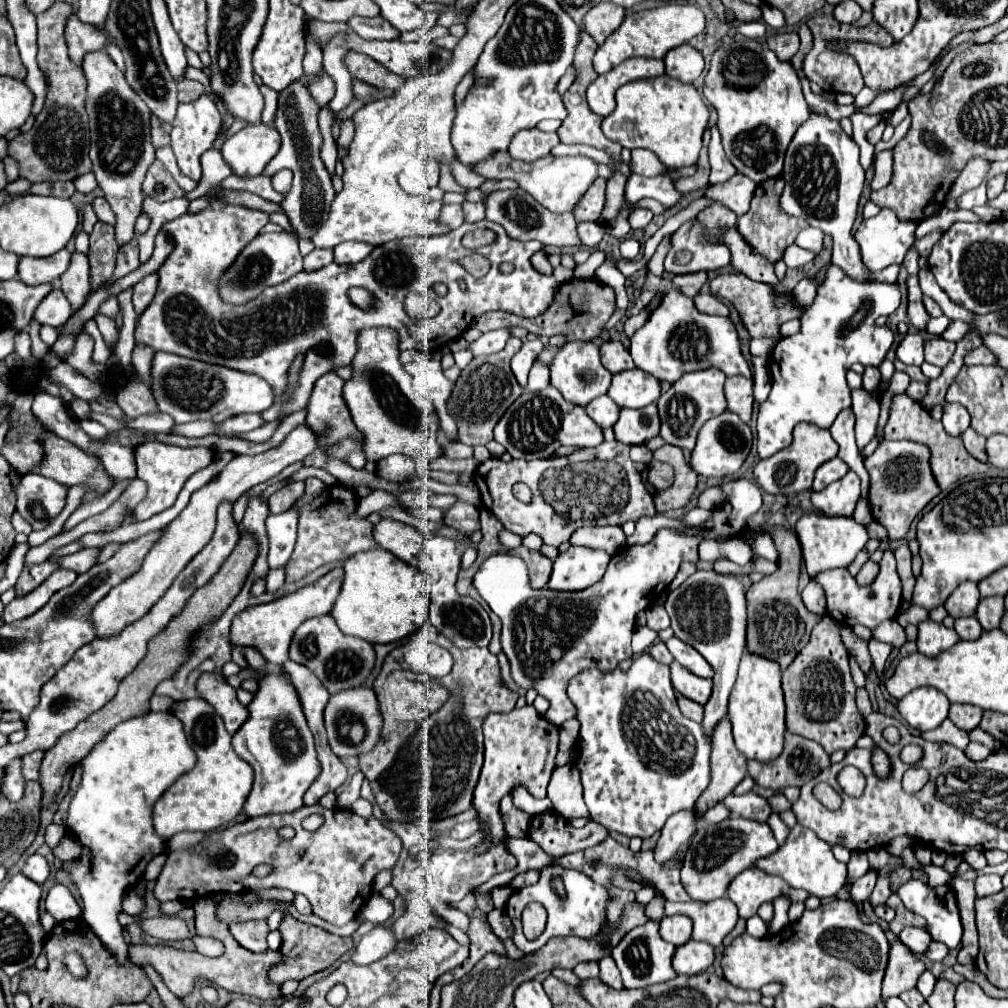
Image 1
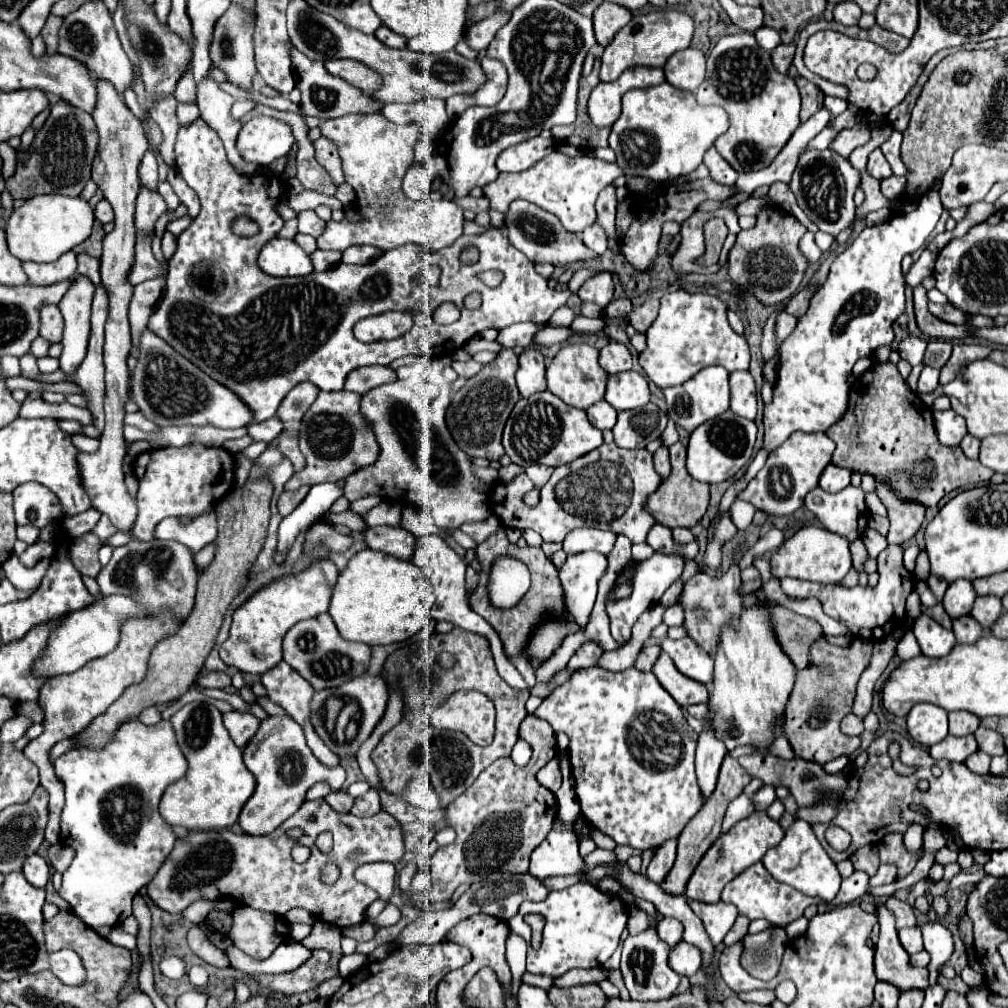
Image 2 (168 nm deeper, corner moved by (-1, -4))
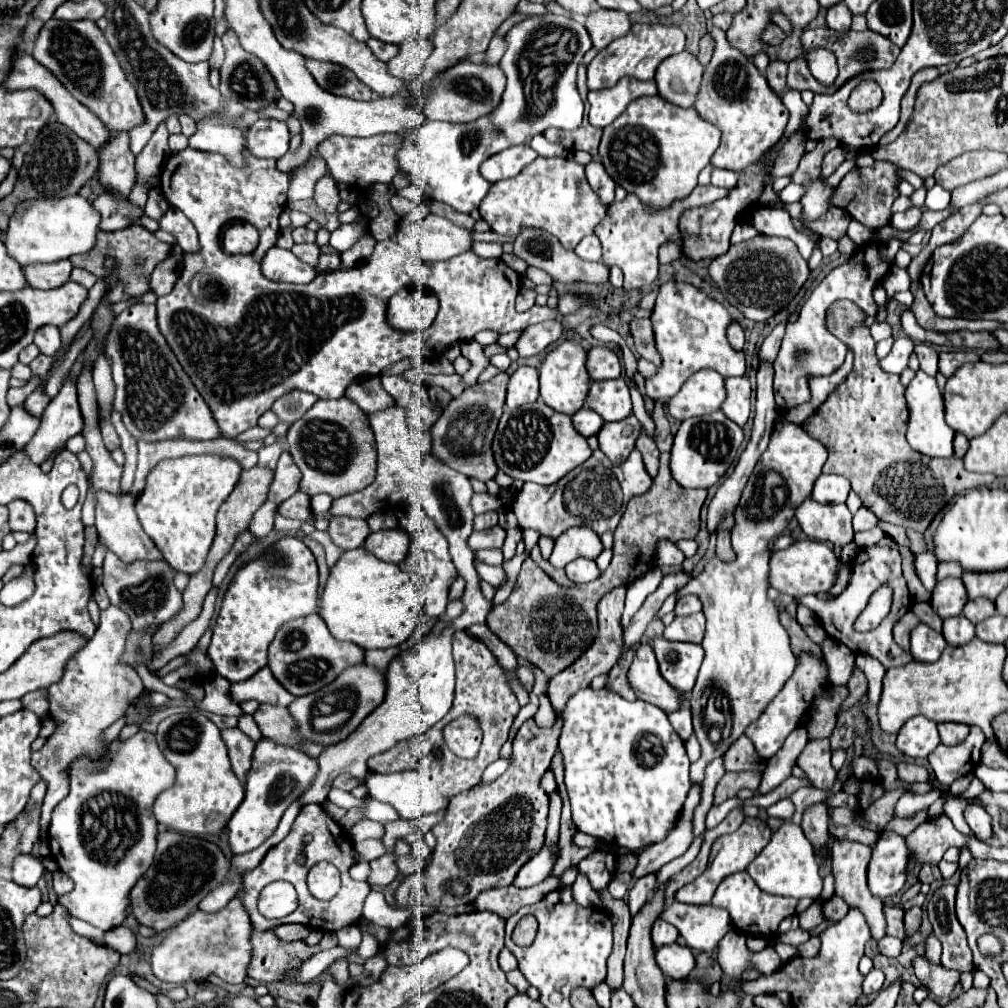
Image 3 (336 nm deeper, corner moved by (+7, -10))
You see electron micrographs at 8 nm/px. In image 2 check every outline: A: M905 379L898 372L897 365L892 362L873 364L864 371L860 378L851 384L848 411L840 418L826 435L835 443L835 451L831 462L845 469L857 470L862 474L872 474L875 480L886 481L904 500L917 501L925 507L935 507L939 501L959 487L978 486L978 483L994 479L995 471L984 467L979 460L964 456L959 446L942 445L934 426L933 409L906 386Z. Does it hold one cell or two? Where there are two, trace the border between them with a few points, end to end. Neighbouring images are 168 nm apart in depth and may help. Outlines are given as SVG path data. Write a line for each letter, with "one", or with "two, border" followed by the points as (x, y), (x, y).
A: one

